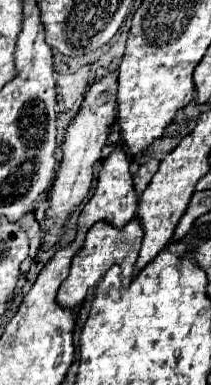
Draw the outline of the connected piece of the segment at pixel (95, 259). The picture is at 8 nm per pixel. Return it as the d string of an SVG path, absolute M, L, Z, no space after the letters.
M133 219L131 223L127 223L123 229L115 229L115 227L109 227L105 223L95 223L89 233L87 233L87 239L85 239L85 245L83 249L73 257L73 263L71 263L71 273L69 277L61 283L59 287L59 293L57 293L57 303L65 309L75 309L79 307L85 297L87 297L87 291L91 287L97 287L101 283L101 279L105 277L105 273L113 267L113 265L119 265L121 267L121 279L123 279L123 285L129 285L133 281L133 265L137 261L137 255L139 255L139 247L141 247L141 241L143 241L143 229L139 225L137 219Z

